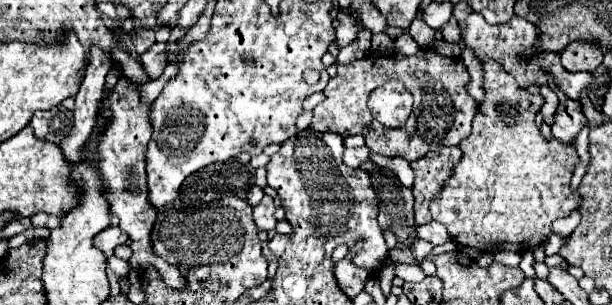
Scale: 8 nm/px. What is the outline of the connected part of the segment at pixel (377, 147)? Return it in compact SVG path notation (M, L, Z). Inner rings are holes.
M422 48L414 56L404 54L368 54L352 64L338 64L338 74L330 78L324 88L326 100L314 108L312 130L316 132L338 132L342 136L362 134L366 146L382 156L400 156L414 162L432 148L456 146L472 130L472 118L476 116L478 102L468 96L466 82L470 80L464 64L458 58L446 58L430 48ZM388 80L400 80L406 90L414 96L414 106L408 122L400 128L384 128L378 124L368 108L368 96L374 88Z

